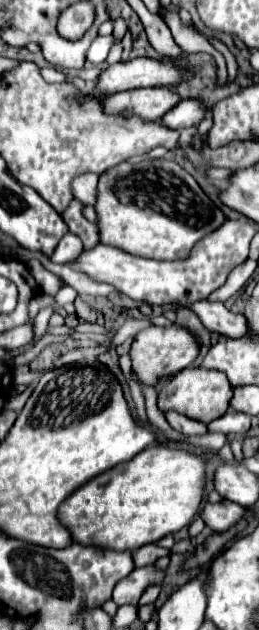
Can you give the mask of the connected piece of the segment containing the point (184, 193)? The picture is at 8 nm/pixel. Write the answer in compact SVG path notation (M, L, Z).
M162 158L140 164L122 162L100 174L94 210L102 244L156 260L186 258L204 234L226 222L198 182L180 164Z

